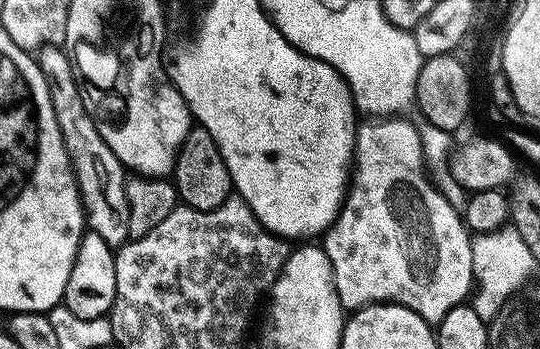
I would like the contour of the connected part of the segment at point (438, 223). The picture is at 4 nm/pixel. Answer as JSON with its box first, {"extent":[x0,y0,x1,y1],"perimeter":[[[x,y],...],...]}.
{"extent":[321,117,474,325],"perimeter":[[[382,117],[357,128],[352,178],[338,219],[321,240],[336,281],[343,308],[353,313],[372,303],[395,303],[412,309],[422,320],[437,325],[448,309],[467,302],[474,282],[472,235],[463,216],[452,209],[430,181],[422,162],[422,136],[406,117]]]}

